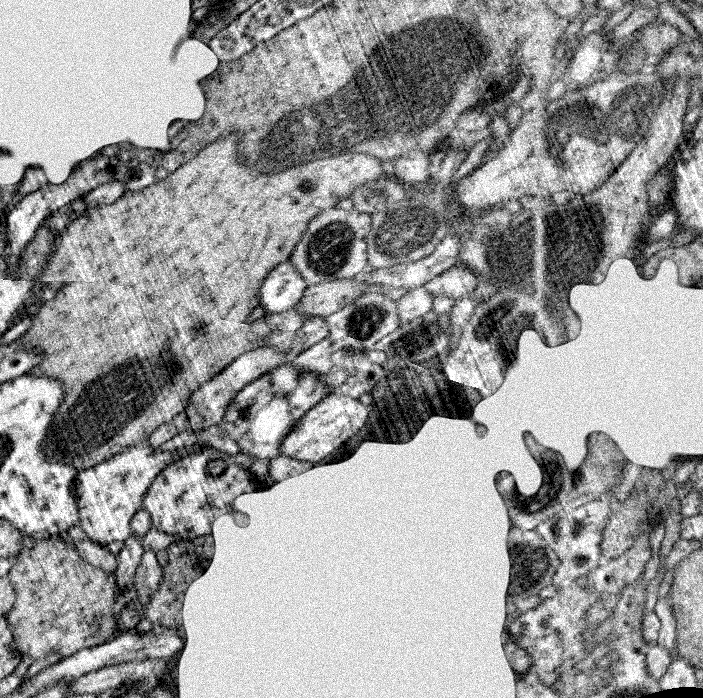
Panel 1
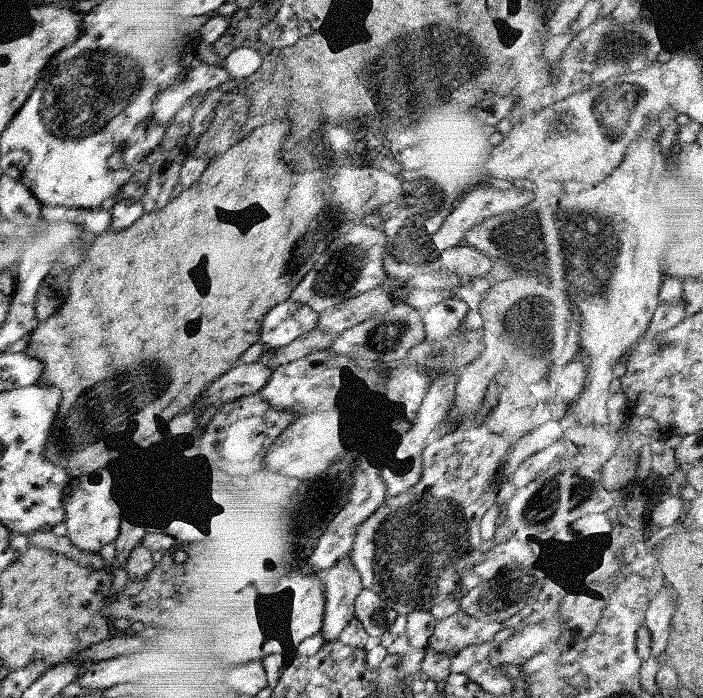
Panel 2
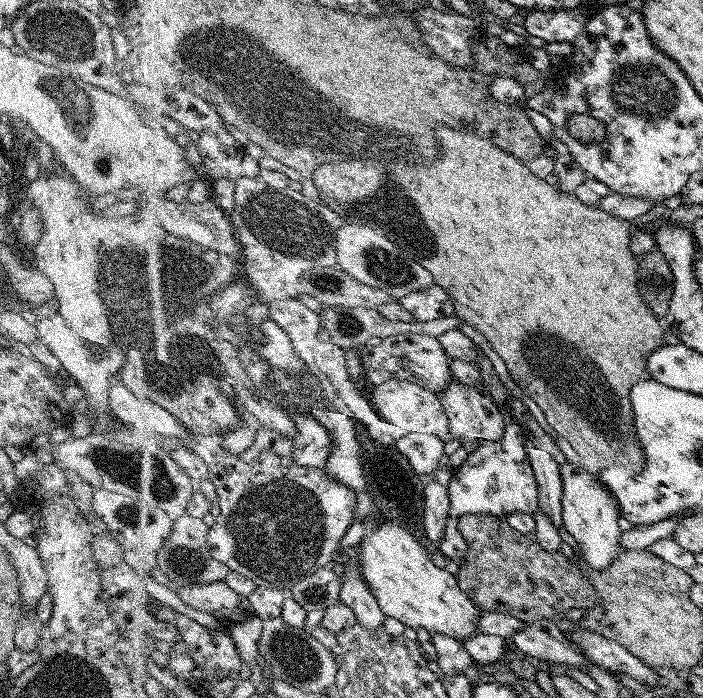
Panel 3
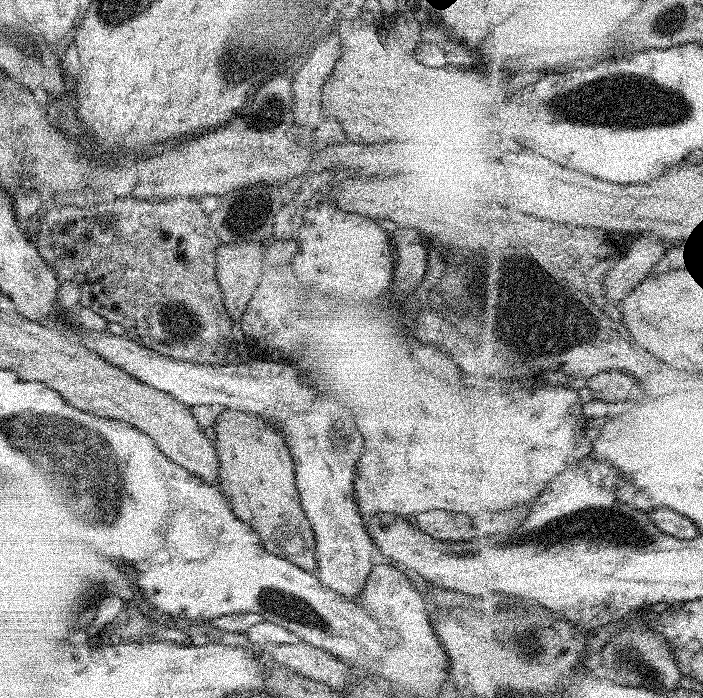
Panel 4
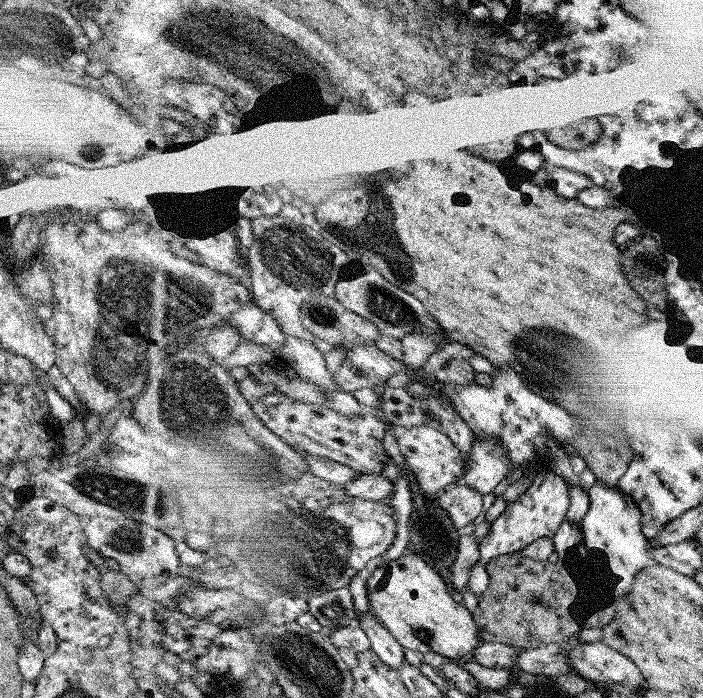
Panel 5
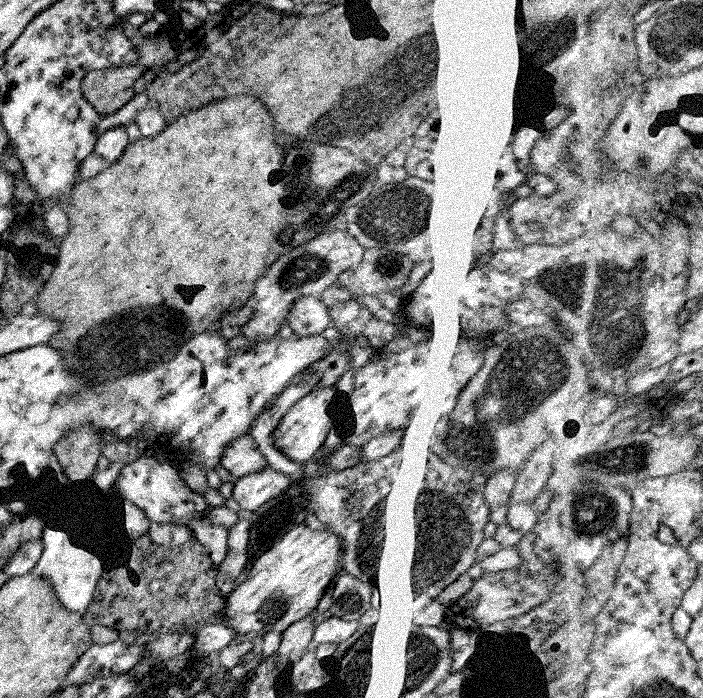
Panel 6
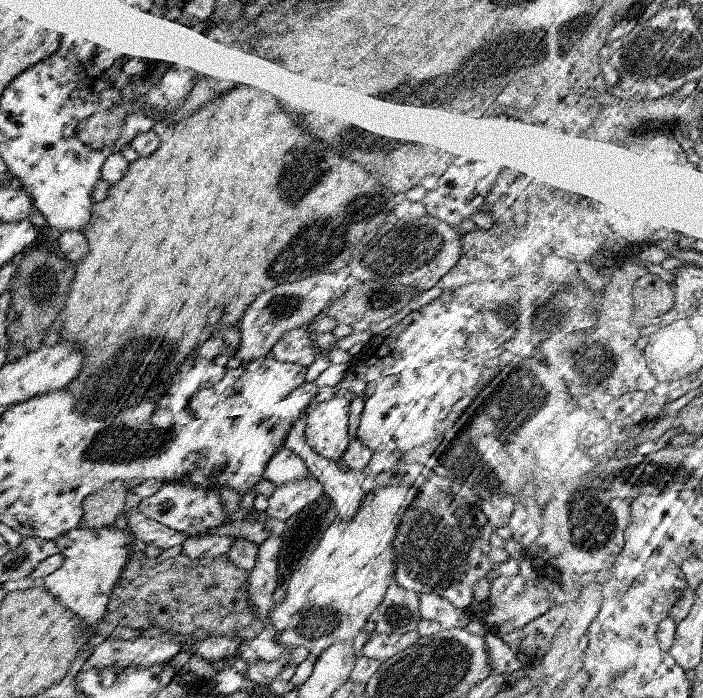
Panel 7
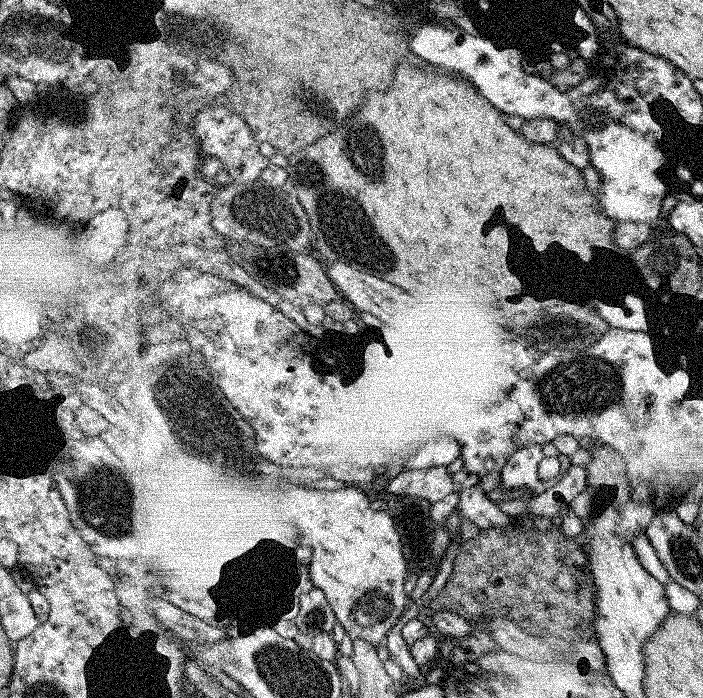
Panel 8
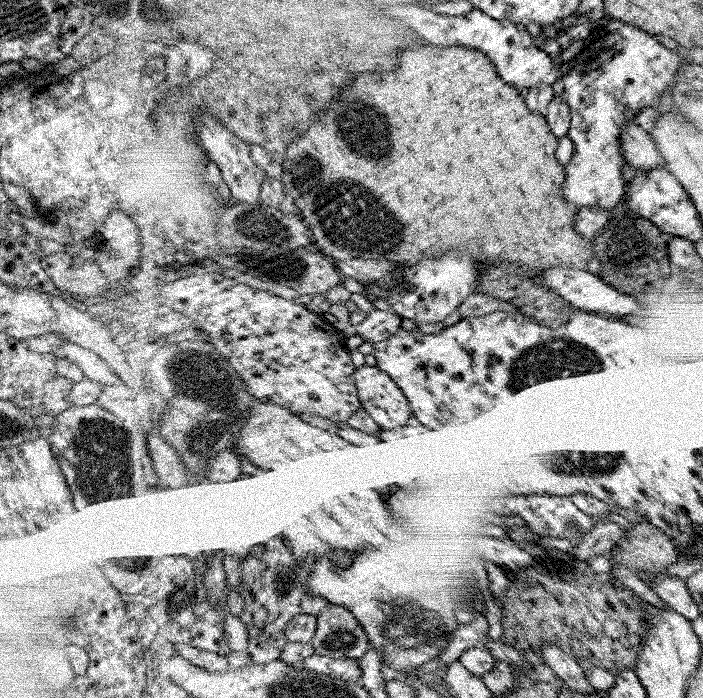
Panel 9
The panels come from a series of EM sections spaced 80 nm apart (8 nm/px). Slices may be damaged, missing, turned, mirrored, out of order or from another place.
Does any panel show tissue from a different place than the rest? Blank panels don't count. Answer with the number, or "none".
4

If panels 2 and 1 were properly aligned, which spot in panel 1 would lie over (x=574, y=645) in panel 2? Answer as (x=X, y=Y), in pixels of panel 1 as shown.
(x=588, y=626)

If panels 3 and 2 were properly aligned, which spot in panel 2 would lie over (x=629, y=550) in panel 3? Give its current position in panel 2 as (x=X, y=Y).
(x=55, y=555)

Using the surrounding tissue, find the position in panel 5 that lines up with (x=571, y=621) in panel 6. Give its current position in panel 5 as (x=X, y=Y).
(x=150, y=627)

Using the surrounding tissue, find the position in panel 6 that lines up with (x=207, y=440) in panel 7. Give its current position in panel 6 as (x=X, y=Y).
(x=173, y=417)

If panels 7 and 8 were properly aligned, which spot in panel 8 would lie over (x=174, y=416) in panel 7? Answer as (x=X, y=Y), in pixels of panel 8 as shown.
(x=513, y=374)

